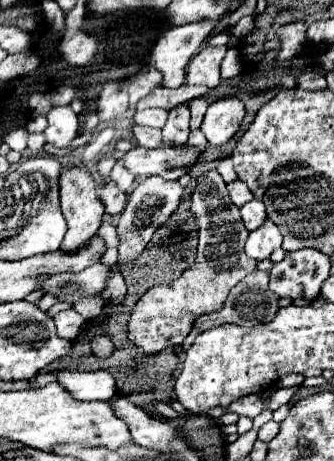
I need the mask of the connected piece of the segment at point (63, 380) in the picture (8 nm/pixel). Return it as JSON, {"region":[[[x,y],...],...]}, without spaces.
{"region":[[[59,371],[57,381],[75,397],[83,401],[95,399],[113,399],[117,395],[115,379],[109,371],[91,371],[91,373],[77,373],[77,371]]]}

